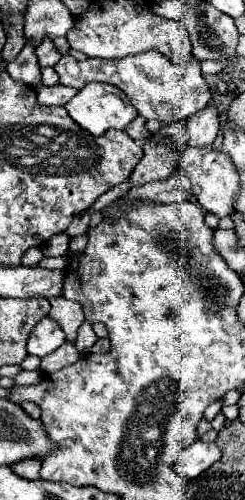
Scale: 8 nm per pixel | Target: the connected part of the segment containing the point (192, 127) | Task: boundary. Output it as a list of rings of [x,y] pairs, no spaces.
[[[206,106],[198,110],[194,116],[186,118],[186,128],[188,128],[190,146],[212,144],[220,130],[220,114],[214,106]]]

